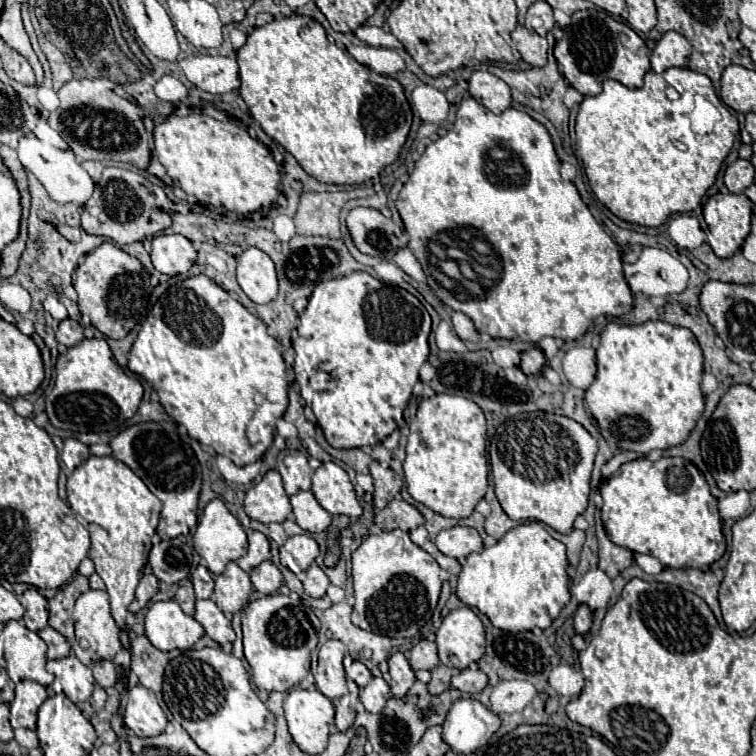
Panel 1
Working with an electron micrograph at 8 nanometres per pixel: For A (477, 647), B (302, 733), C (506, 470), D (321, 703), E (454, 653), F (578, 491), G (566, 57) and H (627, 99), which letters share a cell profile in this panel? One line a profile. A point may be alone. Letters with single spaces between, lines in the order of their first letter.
A E
B D
C F
G
H

